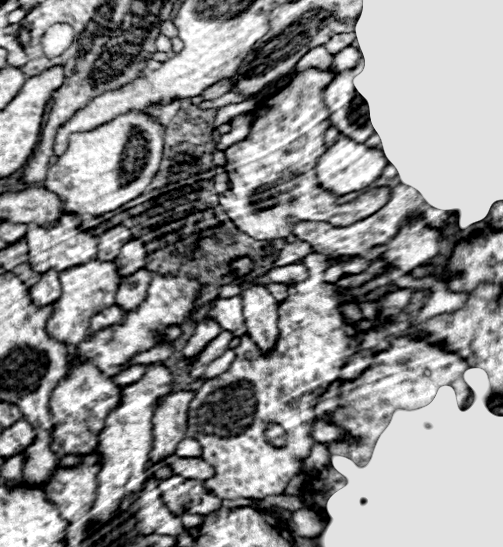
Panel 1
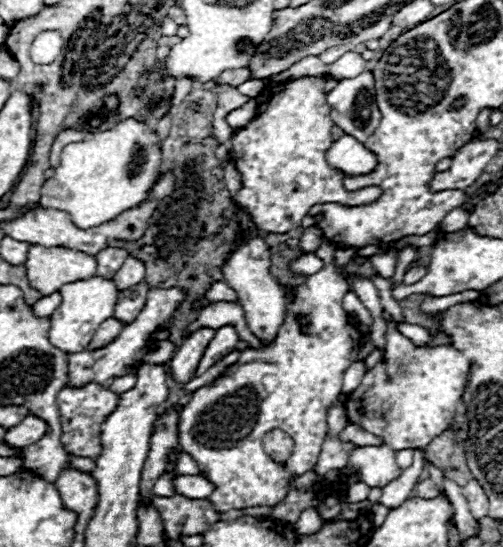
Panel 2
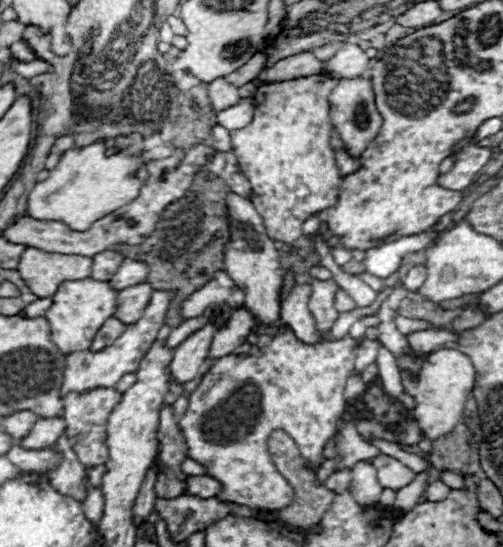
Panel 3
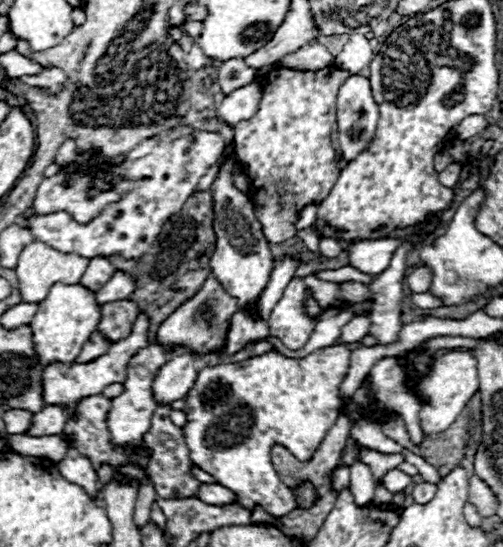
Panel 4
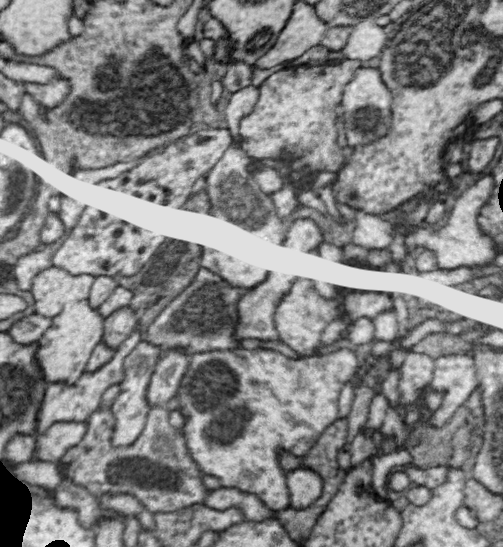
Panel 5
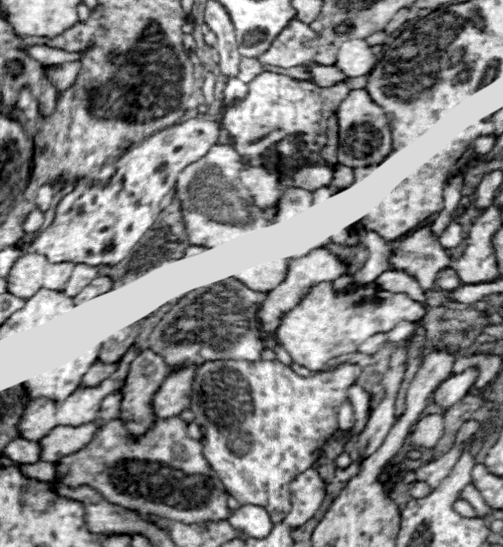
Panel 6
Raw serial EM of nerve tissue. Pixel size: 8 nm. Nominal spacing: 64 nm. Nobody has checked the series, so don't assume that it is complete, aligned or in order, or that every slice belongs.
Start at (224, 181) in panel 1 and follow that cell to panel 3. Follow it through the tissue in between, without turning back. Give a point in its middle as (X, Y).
(239, 183)

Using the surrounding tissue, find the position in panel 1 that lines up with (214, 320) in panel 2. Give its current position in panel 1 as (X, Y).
(215, 320)

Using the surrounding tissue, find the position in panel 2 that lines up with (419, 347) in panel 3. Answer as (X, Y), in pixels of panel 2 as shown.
(418, 344)

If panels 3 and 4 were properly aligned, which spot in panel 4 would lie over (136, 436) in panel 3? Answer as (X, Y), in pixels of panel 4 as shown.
(134, 436)

